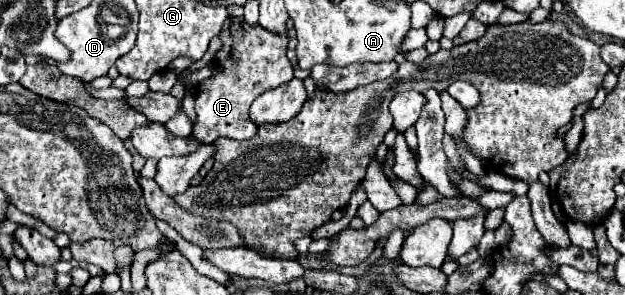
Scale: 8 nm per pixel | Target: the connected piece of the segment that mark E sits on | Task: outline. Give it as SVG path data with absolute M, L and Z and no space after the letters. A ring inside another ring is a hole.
M229 16L217 38L223 46L215 52L213 76L203 80L195 94L197 120L193 124L193 138L203 144L211 144L219 136L235 140L253 138L259 126L249 122L249 106L263 92L293 78L293 66L285 56L289 40L285 34L269 34L261 24L249 26L243 16Z

